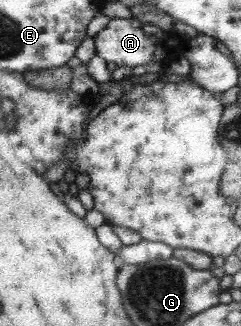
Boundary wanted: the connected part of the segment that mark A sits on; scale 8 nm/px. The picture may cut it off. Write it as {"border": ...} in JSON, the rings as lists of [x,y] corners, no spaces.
{"border":[[[132,17],[127,19],[109,20],[105,28],[97,32],[93,37],[95,55],[103,58],[111,67],[145,66],[145,64],[159,64],[165,70],[170,62],[179,58],[185,52],[184,39],[177,36],[172,30],[164,31],[159,27],[138,22]]]}

